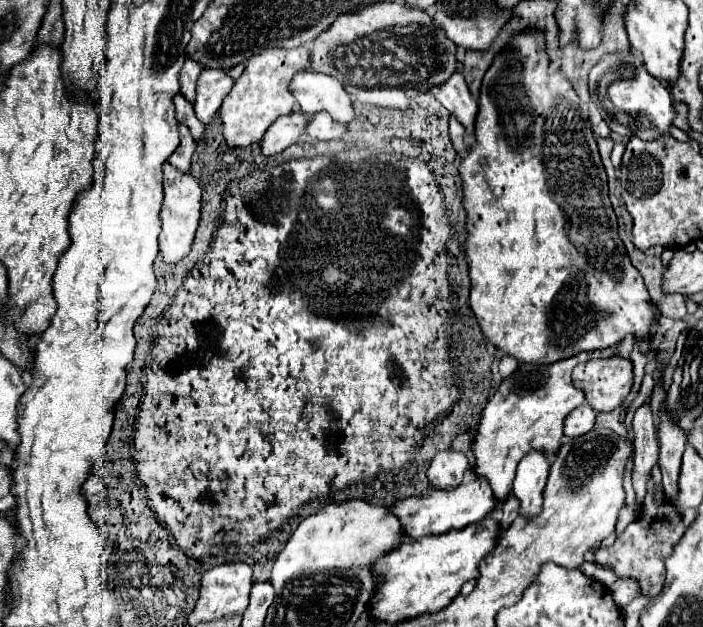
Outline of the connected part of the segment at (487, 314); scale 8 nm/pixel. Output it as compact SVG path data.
M538 31L520 33L512 39L508 47L494 59L482 81L480 91L480 111L476 119L476 143L470 147L468 157L460 165L462 187L464 187L464 207L468 211L466 229L466 255L470 265L470 309L484 333L484 337L506 355L514 357L518 363L556 363L574 357L582 351L606 349L624 339L626 333L646 339L654 329L654 303L644 287L640 273L628 259L622 239L618 237L618 219L608 199L606 171L598 155L598 147L592 135L592 125L588 119L588 107L580 101L572 85L560 73L548 73L548 55L544 45L544 35Z

